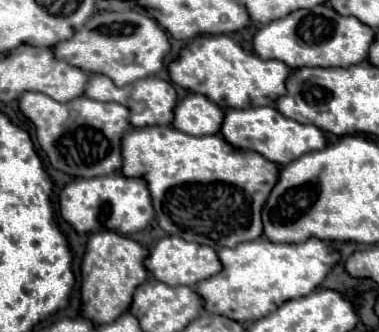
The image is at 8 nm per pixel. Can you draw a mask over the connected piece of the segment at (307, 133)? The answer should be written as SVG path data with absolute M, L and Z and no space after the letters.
M275 107L253 109L227 109L221 123L221 137L237 151L257 151L275 165L287 165L299 155L325 147L325 135L315 125L303 125L283 117Z

